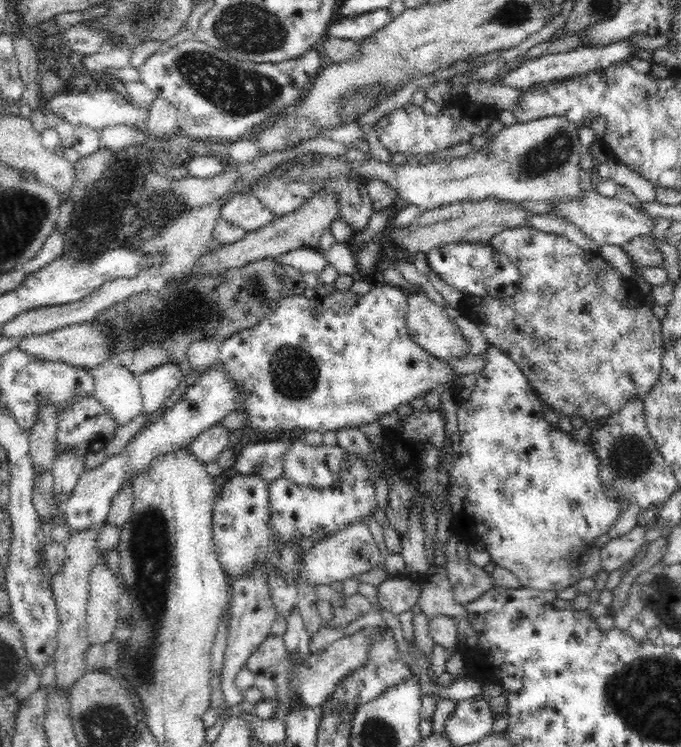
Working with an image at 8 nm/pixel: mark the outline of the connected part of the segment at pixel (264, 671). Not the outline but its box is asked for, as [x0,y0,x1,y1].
[245,623,390,715]

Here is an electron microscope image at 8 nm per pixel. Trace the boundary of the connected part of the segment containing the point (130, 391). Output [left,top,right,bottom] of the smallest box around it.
[94,359,143,426]

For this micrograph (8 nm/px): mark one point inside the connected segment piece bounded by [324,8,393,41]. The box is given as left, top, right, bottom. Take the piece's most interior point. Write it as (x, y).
(358, 27)

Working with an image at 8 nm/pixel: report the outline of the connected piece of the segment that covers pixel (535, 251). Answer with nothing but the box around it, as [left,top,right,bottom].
[457,227,662,421]

